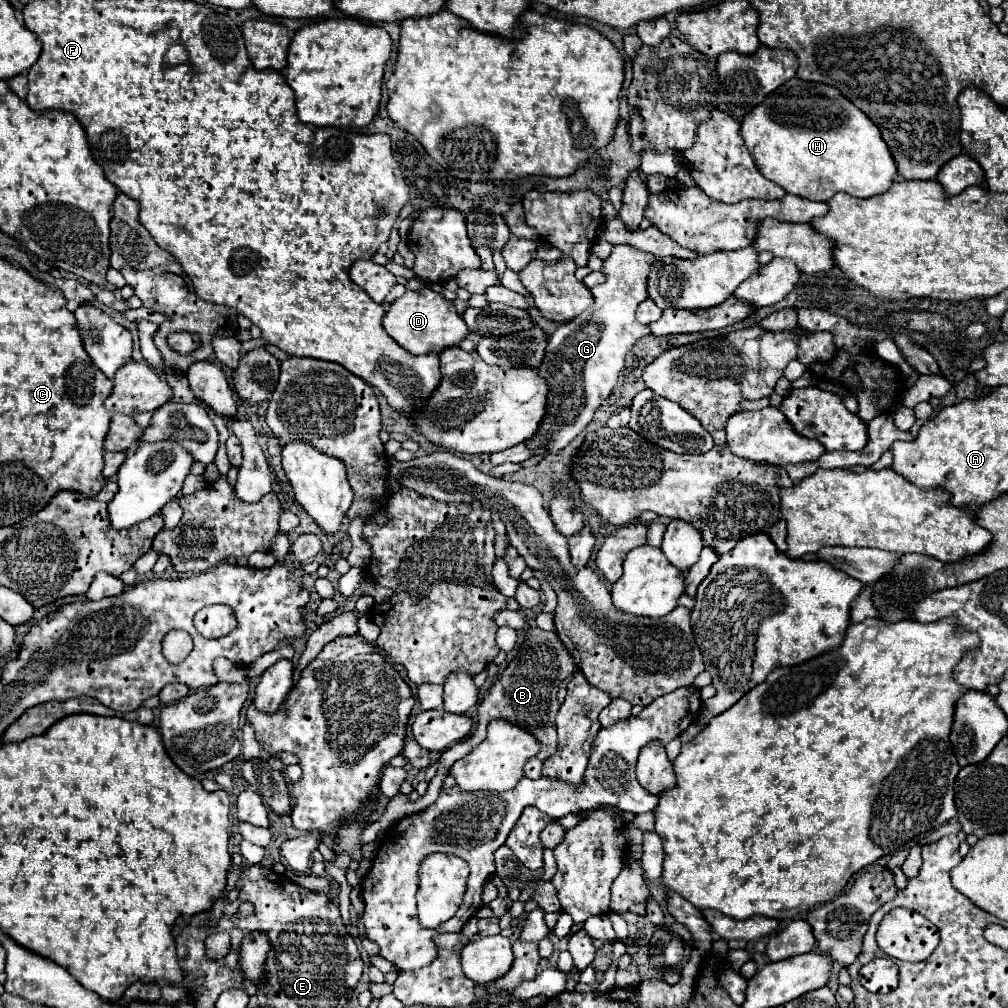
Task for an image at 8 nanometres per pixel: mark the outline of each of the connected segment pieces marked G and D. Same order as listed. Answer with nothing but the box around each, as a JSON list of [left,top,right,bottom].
[[526,245,654,459],[382,287,470,355]]

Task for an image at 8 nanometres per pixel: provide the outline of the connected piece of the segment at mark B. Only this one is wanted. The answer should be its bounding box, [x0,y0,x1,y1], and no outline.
[364,627,578,843]

